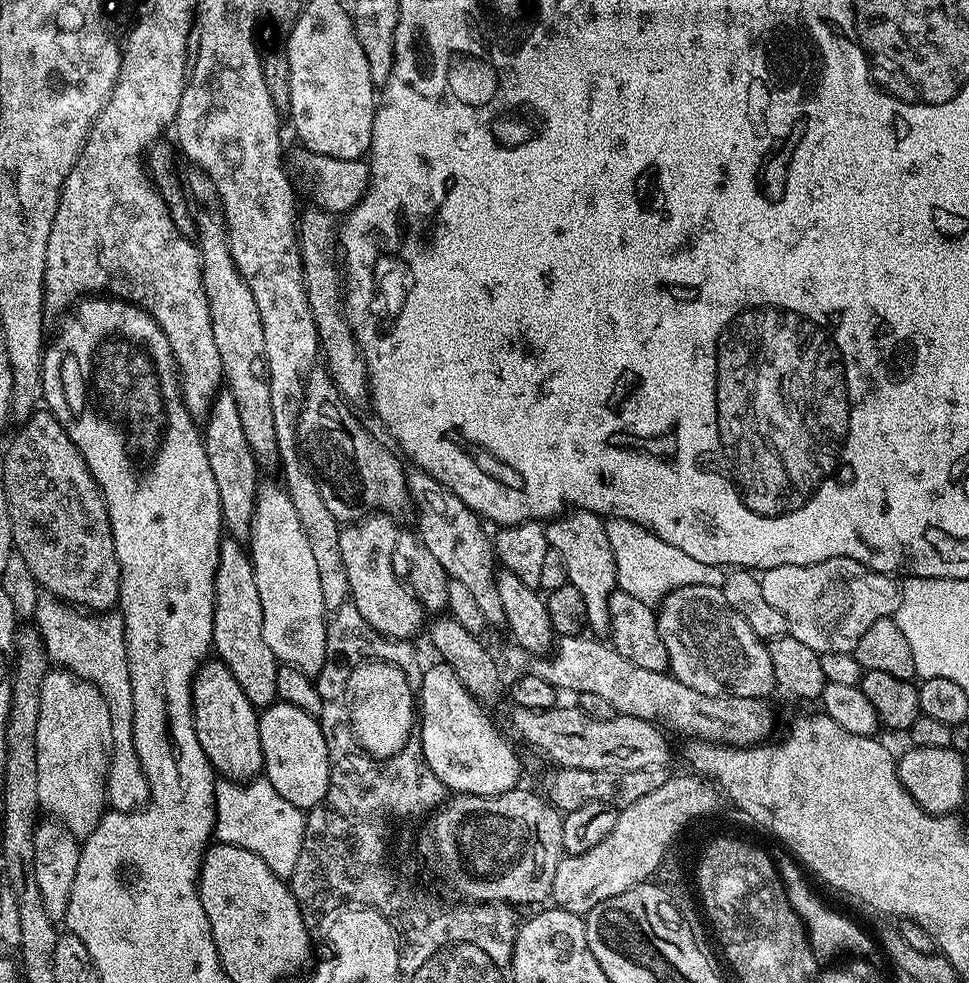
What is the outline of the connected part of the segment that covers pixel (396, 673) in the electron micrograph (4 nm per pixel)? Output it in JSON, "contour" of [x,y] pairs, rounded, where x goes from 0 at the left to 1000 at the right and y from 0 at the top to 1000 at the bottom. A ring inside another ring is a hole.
{"contour":[[[380,677],[379,680],[380,682],[374,682],[376,694],[372,690],[372,684],[367,684],[363,692],[364,709],[367,711],[365,745],[370,760],[379,768],[395,773],[416,764],[429,737],[429,716],[427,707],[417,697],[415,682],[396,680],[395,677]],[[378,692],[386,694],[380,696]]]}

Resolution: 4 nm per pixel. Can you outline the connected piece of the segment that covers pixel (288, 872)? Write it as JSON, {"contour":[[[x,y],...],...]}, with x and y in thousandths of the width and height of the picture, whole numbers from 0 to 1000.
{"contour":[[[261,791],[255,796],[223,793],[222,854],[266,869],[283,889],[300,893],[305,887],[312,861],[316,858],[314,830],[315,823],[295,816],[276,791]]]}

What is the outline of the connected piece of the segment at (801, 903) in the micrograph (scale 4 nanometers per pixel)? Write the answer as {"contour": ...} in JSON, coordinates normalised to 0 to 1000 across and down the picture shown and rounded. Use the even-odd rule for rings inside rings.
{"contour":[[[816,870],[801,871],[799,878],[801,888],[807,897],[807,905],[824,934],[830,939],[833,955],[839,969],[847,973],[863,973],[872,968],[875,975],[900,975],[906,968],[906,960],[894,945],[888,940],[882,940],[875,932],[870,932],[863,924],[858,924],[844,908],[838,904],[839,896],[835,888]],[[838,898],[838,899],[837,899]],[[847,968],[847,970],[846,970]]]}

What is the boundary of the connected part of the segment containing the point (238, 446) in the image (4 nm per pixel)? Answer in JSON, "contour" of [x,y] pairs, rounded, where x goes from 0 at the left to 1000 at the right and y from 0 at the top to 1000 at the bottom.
{"contour":[[[228,397],[219,408],[219,416],[215,418],[208,431],[208,447],[213,466],[217,470],[217,479],[221,482],[221,490],[225,490],[225,507],[227,508],[227,524],[232,538],[235,537],[243,548],[252,551],[257,548],[260,524],[264,518],[264,475],[266,469],[254,450],[254,442],[250,438],[250,425],[246,421],[246,413],[238,399]]]}

